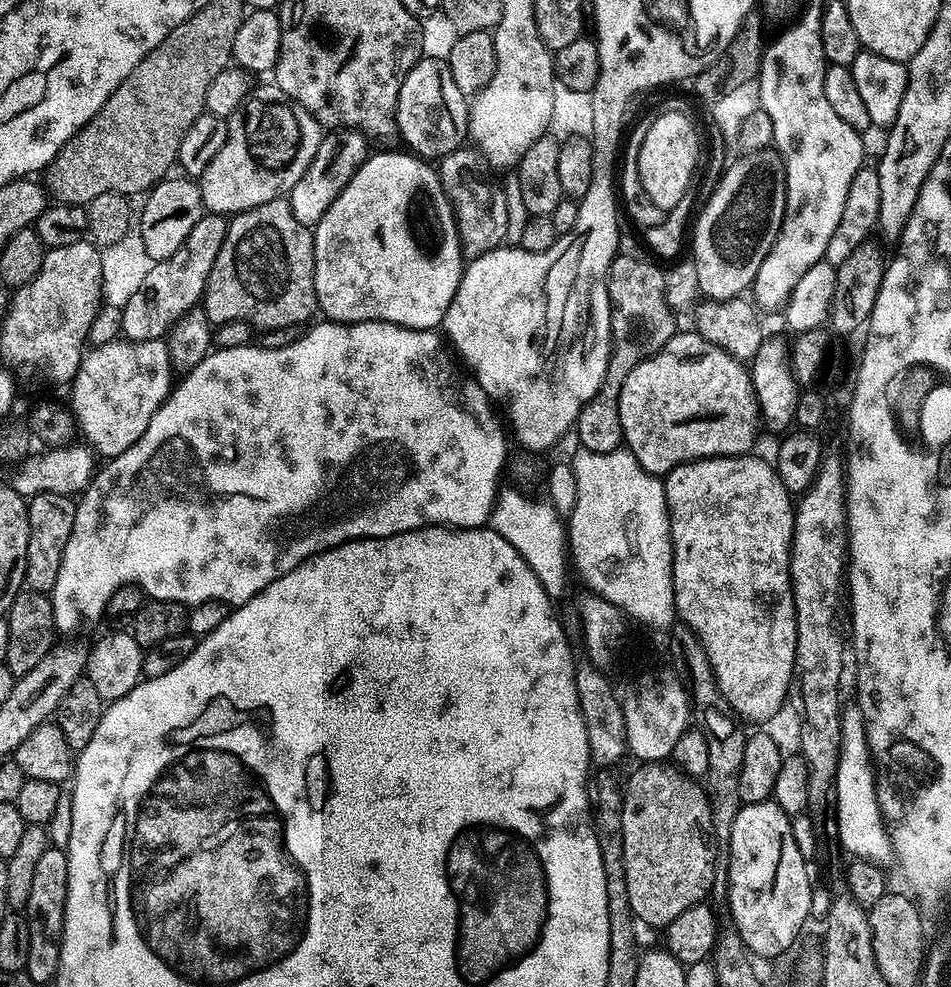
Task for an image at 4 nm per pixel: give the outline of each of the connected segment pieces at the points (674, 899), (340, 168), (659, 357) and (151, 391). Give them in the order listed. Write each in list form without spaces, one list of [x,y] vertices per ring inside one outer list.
[[[648,762],[636,766],[628,785],[623,785],[622,842],[626,866],[626,894],[633,917],[657,930],[663,929],[678,914],[707,901],[714,882],[718,845],[712,830],[712,803],[705,785],[672,762]]]
[[[332,130],[321,139],[318,154],[314,154],[314,162],[310,162],[306,174],[298,178],[298,182],[286,197],[298,222],[315,226],[324,217],[326,210],[334,206],[334,198],[338,198],[338,194],[346,190],[350,178],[354,178],[354,174],[368,159],[370,155],[368,147],[370,147],[369,141],[360,132]]]
[[[689,330],[689,332],[677,331],[676,335],[670,338],[670,342],[666,342],[666,346],[662,346],[662,350],[658,350],[653,356],[647,356],[642,362],[638,362],[638,366],[634,366],[634,370],[630,370],[630,374],[626,374],[626,382],[622,382],[618,410],[620,411],[624,444],[627,451],[632,452],[634,458],[638,458],[640,465],[649,474],[661,478],[667,476],[671,468],[686,464],[689,460],[703,460],[709,456],[743,456],[751,453],[753,451],[752,443],[756,440],[756,431],[762,428],[762,417],[760,407],[756,401],[756,391],[752,385],[751,371],[741,361],[734,359],[729,352],[714,346],[714,342],[710,342],[695,330]]]
[[[117,338],[109,344],[97,344],[85,351],[70,385],[70,409],[79,435],[85,436],[83,439],[90,445],[91,451],[111,458],[134,446],[134,442],[142,438],[146,426],[150,426],[150,418],[154,418],[172,391],[172,376],[172,359],[163,339]]]

